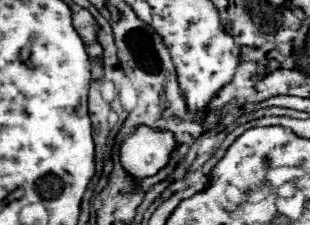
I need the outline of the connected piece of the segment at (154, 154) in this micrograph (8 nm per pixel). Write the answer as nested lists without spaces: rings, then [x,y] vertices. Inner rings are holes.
[[[138,126],[120,146],[120,164],[128,176],[144,180],[170,162],[176,146],[172,132]]]

